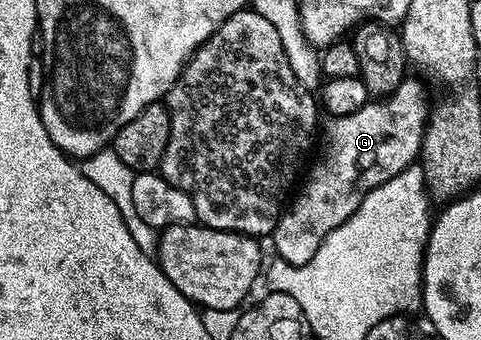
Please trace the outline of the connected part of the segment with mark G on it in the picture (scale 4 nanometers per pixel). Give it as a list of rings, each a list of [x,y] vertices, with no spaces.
[[[406,77],[393,90],[392,95],[382,98],[380,101],[367,102],[363,105],[363,109],[350,115],[330,118],[328,120],[330,123],[326,127],[324,124],[323,127],[325,152],[322,153],[321,160],[314,165],[309,180],[305,184],[303,184],[304,182],[300,184],[302,187],[301,192],[299,192],[300,187],[296,192],[297,200],[295,200],[295,195],[291,209],[282,214],[277,228],[273,230],[271,242],[273,242],[274,249],[281,254],[278,256],[292,267],[302,267],[307,261],[311,261],[311,257],[315,257],[322,241],[336,227],[343,225],[343,221],[347,221],[347,217],[351,217],[351,213],[355,213],[355,209],[359,209],[363,197],[367,197],[367,193],[371,193],[371,189],[383,185],[383,181],[391,181],[391,177],[395,177],[403,169],[414,166],[415,160],[421,153],[425,124],[428,123],[430,114],[431,102],[429,103],[428,97],[425,96],[424,85],[413,77]]]

